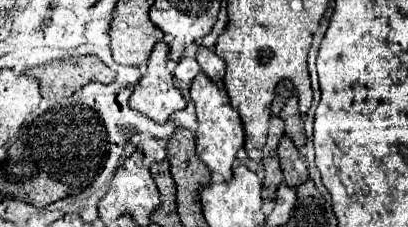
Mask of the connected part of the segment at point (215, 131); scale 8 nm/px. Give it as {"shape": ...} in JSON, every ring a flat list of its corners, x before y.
{"shape":[[199,74,191,84,191,98,197,108,197,156,209,166,211,172,219,172,225,180,231,180,231,166,237,150,243,146,243,126,237,110,229,104,229,96,205,74]]}

